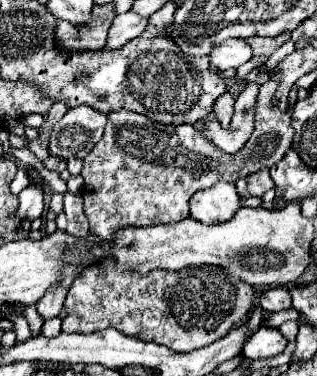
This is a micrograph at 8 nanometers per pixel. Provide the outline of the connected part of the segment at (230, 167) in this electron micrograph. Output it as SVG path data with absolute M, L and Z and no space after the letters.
M272 76L268 82L260 86L255 103L254 132L248 144L244 144L244 148L236 152L236 156L224 156L224 152L220 152L214 144L210 144L198 130L194 130L192 124L182 124L182 126L170 124L168 126L168 124L154 122L144 114L130 112L130 110L110 112L104 136L92 148L92 152L84 158L84 168L82 168L82 176L86 182L86 190L82 190L84 214L90 222L92 234L102 240L112 240L112 236L120 228L126 228L126 226L156 226L156 224L180 222L188 218L188 202L192 194L204 188L212 188L220 180L236 182L240 176L248 176L256 170L270 168L280 158L284 158L288 150L292 148L294 128L292 128L290 114L284 114L272 105L272 98L278 84L280 84L280 76Z

